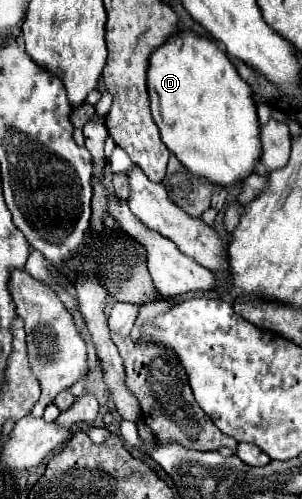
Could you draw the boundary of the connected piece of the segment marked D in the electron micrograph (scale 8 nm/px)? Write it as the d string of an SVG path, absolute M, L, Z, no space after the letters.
M188 30L178 32L158 46L148 60L148 94L152 118L160 128L162 142L192 174L220 186L230 186L254 172L254 164L260 158L260 126L252 90L214 40Z

